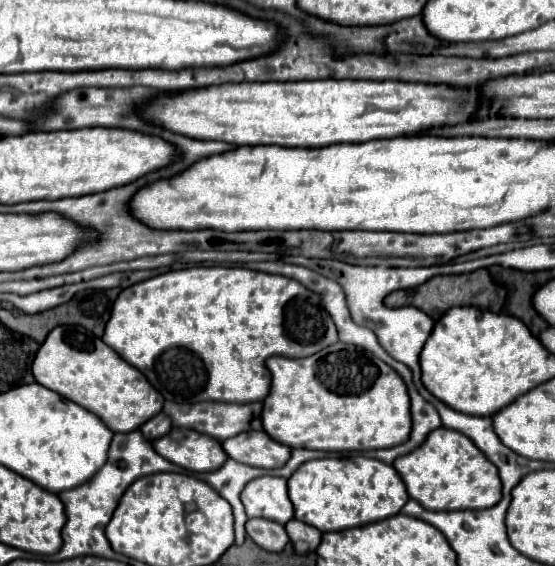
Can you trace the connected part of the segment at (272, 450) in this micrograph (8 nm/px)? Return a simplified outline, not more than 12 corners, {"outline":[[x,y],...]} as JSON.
{"outline":[[264,431],[240,433],[222,447],[230,459],[262,469],[282,467],[290,447]]}

